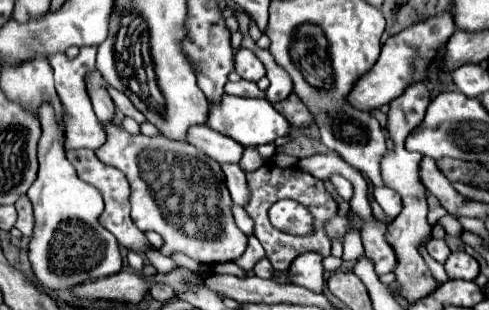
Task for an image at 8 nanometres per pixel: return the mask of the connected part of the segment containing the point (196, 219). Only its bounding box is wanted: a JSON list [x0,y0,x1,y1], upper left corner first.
[94,123,248,265]

